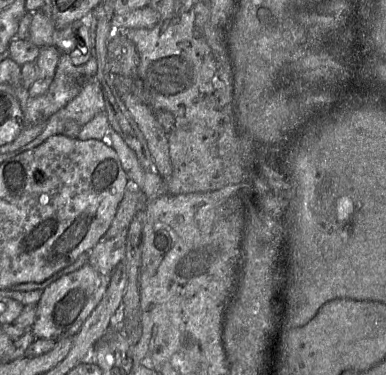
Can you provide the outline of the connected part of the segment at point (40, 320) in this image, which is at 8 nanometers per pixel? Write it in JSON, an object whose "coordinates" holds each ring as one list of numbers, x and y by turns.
{"coordinates":[[89,263,80,269,52,281,42,292,31,328,35,338,57,341,73,338,84,322,103,299,109,286,108,276,103,276]]}

